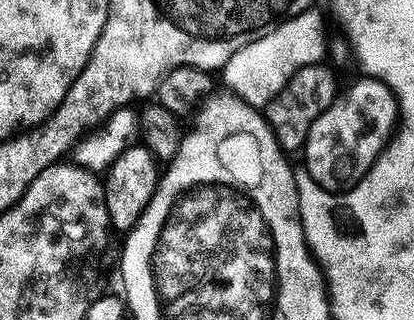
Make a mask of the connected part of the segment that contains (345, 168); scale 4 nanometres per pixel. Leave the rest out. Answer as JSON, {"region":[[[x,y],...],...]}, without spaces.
{"region":[[[362,77],[347,92],[336,94],[335,100],[311,123],[307,142],[301,148],[301,155],[307,158],[305,170],[321,185],[324,191],[338,193],[354,187],[363,175],[375,164],[375,159],[387,145],[397,127],[397,104],[395,95],[380,79]]]}

